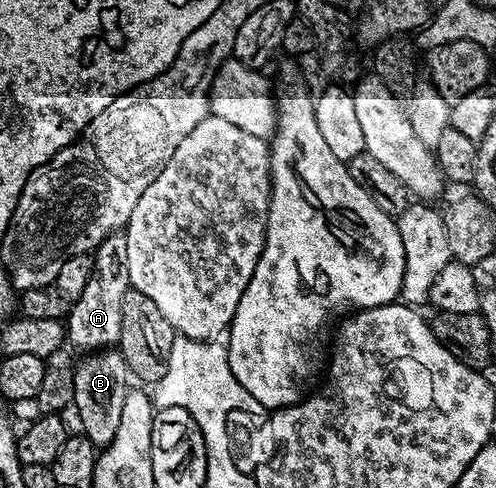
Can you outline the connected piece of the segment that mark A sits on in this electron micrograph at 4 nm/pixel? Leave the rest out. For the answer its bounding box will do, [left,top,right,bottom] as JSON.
[66,233,130,353]

